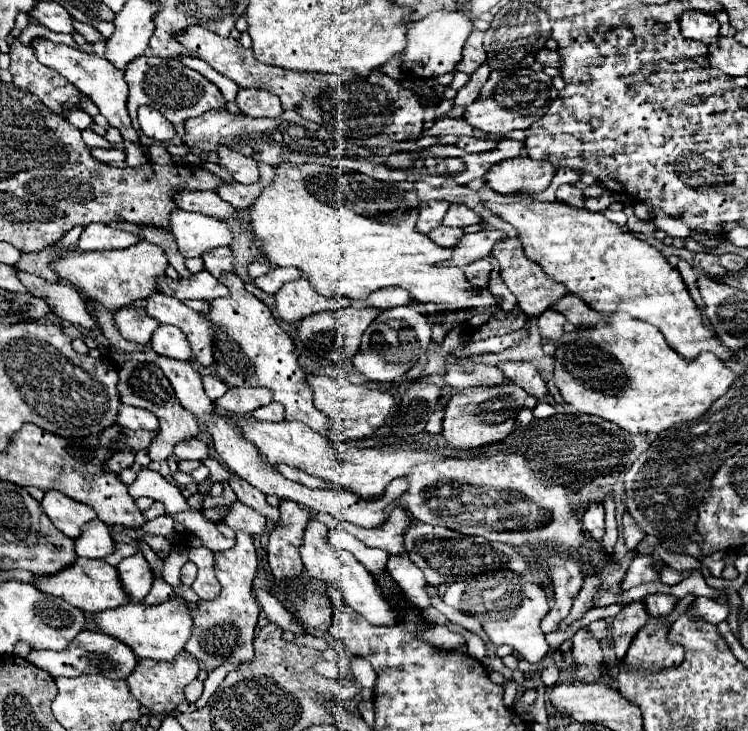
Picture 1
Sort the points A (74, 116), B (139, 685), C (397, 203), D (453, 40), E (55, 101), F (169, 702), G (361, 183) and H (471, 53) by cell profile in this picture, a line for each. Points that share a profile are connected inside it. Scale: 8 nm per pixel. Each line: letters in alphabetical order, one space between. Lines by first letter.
A
B F
C G
D
E
H

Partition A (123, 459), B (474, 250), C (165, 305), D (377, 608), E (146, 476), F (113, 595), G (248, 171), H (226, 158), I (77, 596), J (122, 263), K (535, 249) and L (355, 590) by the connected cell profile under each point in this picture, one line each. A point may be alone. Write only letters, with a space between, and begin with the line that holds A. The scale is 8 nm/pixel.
A
B
C
D L
E
F I
G H
J
K

